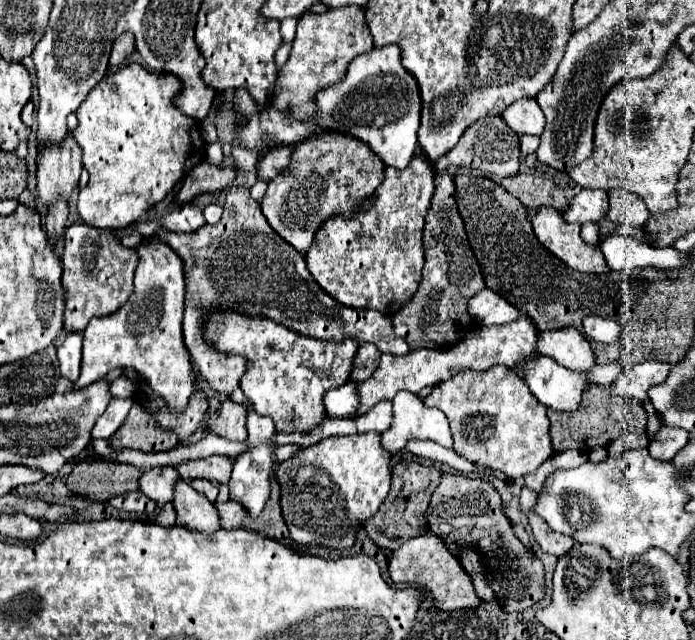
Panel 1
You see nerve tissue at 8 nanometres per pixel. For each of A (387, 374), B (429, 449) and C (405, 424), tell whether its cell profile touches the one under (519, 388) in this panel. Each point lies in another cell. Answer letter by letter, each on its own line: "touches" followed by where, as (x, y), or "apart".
A: touches (479, 370)
B: touches (470, 460)
C: touches (442, 411)

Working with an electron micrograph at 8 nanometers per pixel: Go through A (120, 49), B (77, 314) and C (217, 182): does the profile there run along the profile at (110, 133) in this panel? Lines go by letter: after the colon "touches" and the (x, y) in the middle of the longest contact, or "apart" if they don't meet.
A: touches (119, 67)
B: touches (98, 226)
C: touches (193, 168)

